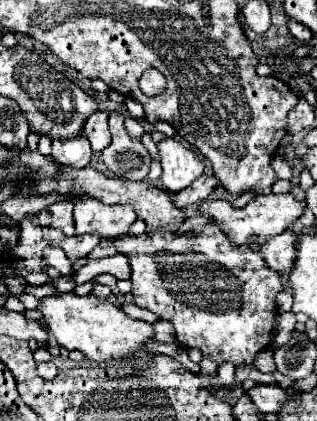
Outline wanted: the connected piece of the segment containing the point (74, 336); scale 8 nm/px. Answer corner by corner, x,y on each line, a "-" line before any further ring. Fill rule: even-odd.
75,291
47,295
39,301
37,311
43,313
43,325
47,333
57,339
57,343
69,351
79,349
85,357
93,361
121,359
141,353
147,339
153,339
153,329
149,323
135,321
115,307
111,301
97,301
93,295
77,295

